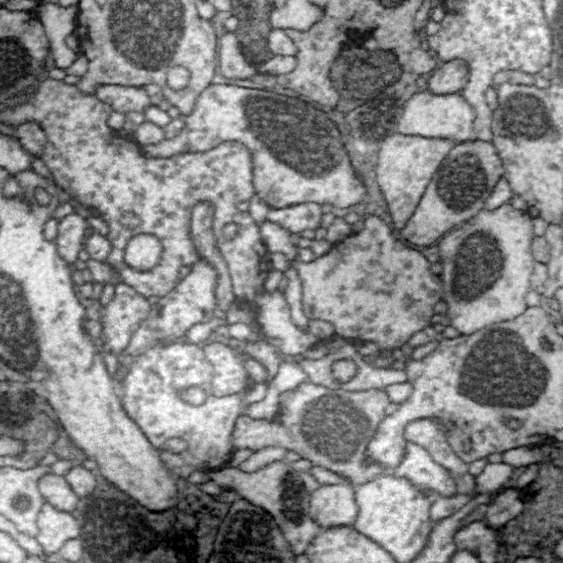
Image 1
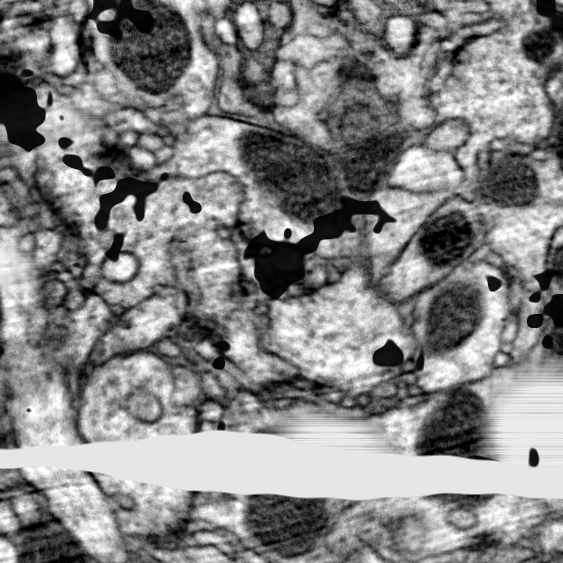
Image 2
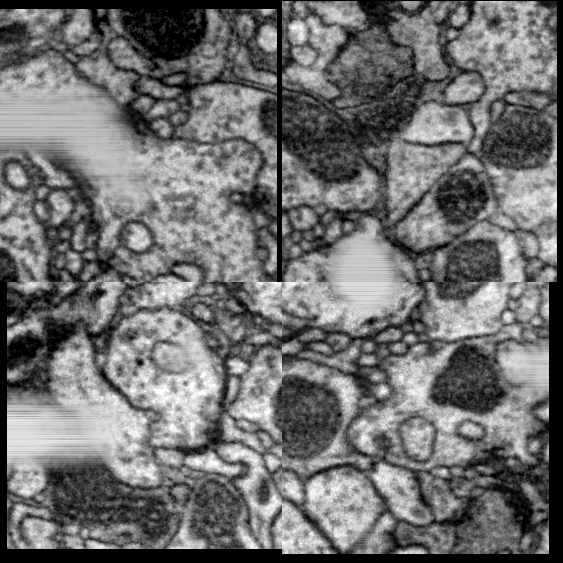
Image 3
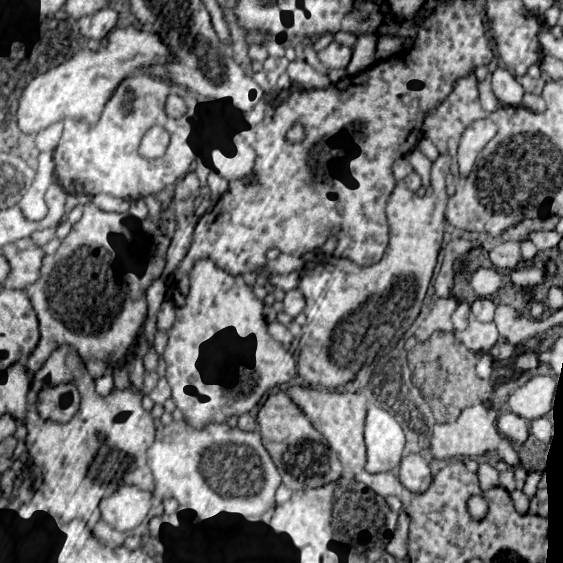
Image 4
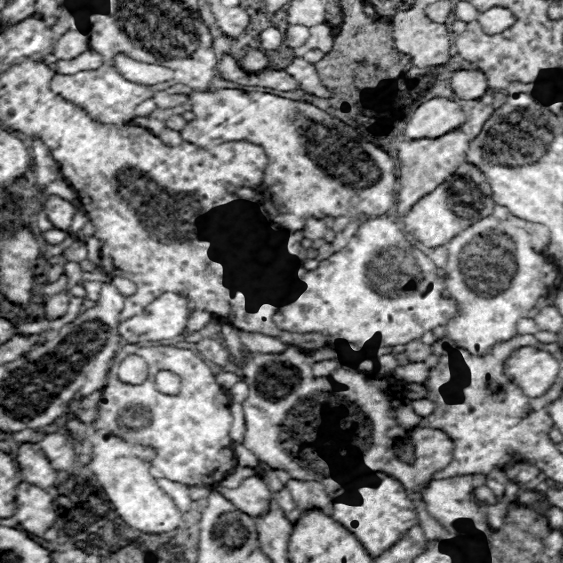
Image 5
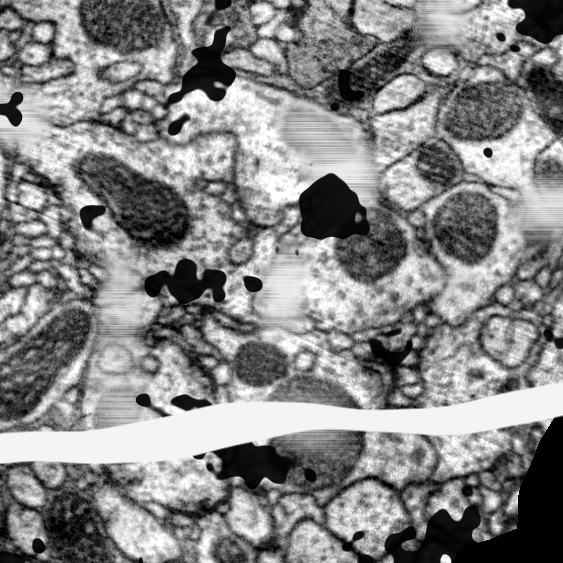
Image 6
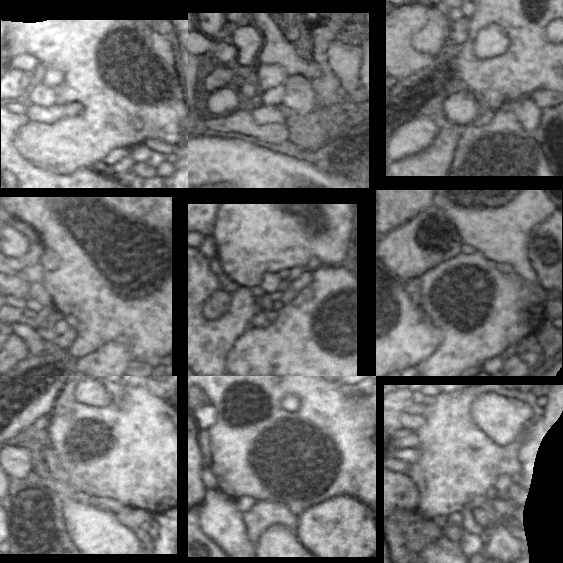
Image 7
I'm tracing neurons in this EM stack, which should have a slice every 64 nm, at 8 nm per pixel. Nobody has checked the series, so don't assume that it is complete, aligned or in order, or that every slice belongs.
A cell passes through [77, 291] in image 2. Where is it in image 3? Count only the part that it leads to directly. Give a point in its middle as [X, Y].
[93, 269]

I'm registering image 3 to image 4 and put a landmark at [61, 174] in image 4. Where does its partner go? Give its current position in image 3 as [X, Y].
[205, 444]

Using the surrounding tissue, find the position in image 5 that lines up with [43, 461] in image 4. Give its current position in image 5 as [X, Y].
[499, 457]

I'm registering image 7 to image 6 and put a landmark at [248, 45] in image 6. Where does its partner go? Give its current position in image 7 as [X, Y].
[252, 111]

